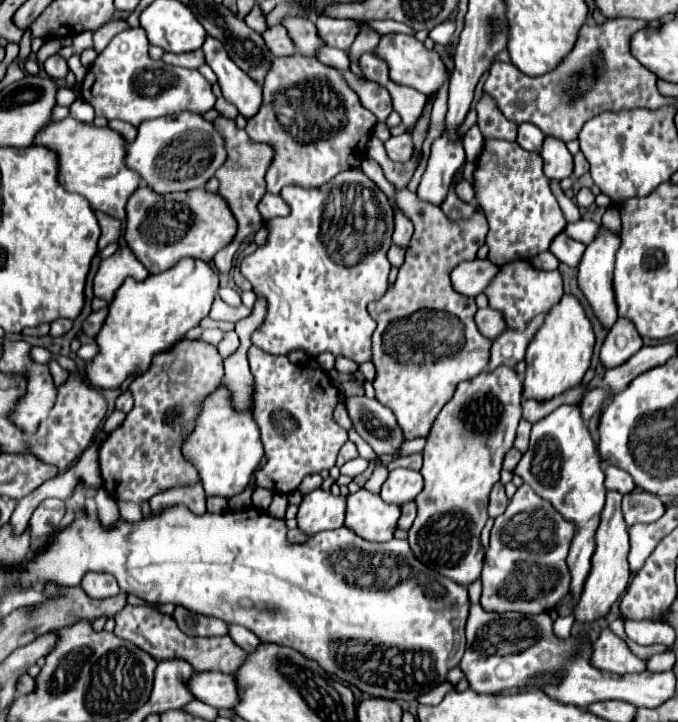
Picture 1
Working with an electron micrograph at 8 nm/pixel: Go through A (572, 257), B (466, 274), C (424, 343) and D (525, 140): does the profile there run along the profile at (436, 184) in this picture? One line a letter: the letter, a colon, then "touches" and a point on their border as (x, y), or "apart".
A: apart
B: apart
C: touches (425, 201)
D: apart

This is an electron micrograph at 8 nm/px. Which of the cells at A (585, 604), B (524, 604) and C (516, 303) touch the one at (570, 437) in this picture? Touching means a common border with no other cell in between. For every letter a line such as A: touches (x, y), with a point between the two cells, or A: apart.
A: touches (604, 503)
B: touches (551, 504)
C: apart

